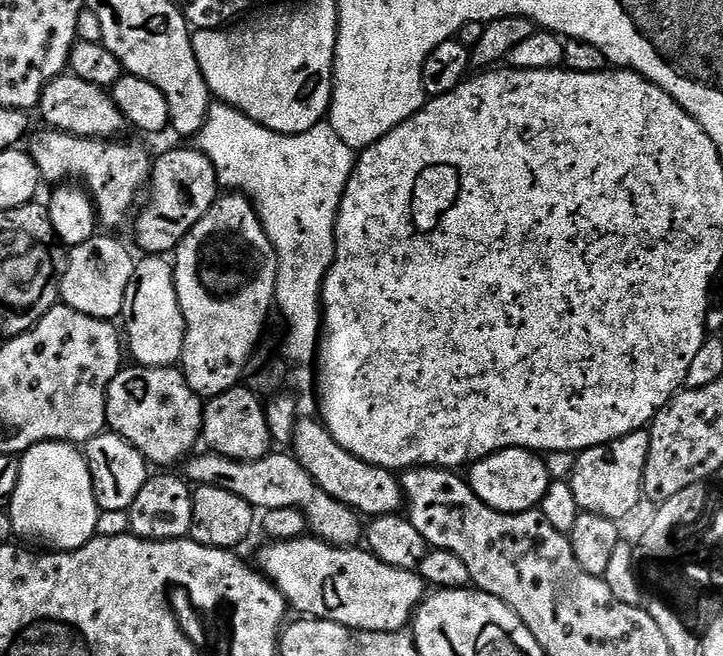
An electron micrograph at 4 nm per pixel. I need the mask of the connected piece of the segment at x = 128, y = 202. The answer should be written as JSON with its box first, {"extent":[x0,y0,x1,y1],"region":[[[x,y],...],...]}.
{"extent":[30,130,154,230],"region":[[[43,130],[44,132],[40,132],[37,134],[36,137],[34,137],[35,135],[33,135],[31,137],[32,140],[32,148],[30,147],[30,155],[32,157],[32,161],[34,161],[34,163],[36,163],[36,168],[40,171],[40,175],[41,177],[43,177],[43,179],[45,181],[48,180],[60,180],[60,181],[56,181],[56,182],[64,182],[67,180],[64,180],[67,178],[67,176],[81,176],[82,179],[84,179],[84,184],[83,187],[85,189],[87,189],[87,191],[90,193],[91,199],[94,201],[94,207],[96,209],[96,214],[99,220],[99,223],[101,225],[104,224],[106,227],[105,229],[108,230],[116,230],[116,229],[112,229],[112,228],[120,228],[123,226],[124,223],[127,222],[128,220],[128,215],[131,214],[132,212],[132,207],[135,206],[136,204],[136,199],[139,198],[140,196],[140,191],[145,189],[147,189],[149,187],[150,184],[150,177],[152,175],[152,170],[154,167],[154,160],[153,157],[148,157],[148,152],[146,149],[143,148],[142,145],[140,144],[115,144],[114,141],[112,140],[108,140],[105,142],[105,144],[103,144],[103,139],[100,138],[89,138],[87,136],[73,136],[71,132],[58,132],[55,130]]]}

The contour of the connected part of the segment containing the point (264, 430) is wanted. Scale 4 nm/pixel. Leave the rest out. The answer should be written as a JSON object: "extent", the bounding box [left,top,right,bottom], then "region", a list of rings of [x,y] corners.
{"extent":[202,387,274,462],"region":[[[251,387],[225,388],[224,391],[215,393],[211,399],[204,405],[202,440],[212,447],[209,449],[215,455],[241,462],[251,462],[269,455],[274,441],[270,434],[266,408],[261,397]]]}

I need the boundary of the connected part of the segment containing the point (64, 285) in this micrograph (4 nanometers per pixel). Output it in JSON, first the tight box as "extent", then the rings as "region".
{"extent":[60,234,136,318],"region":[[[97,234],[92,237],[92,239],[82,242],[81,244],[75,245],[67,253],[66,256],[66,271],[64,273],[64,278],[60,282],[60,294],[63,303],[67,304],[68,307],[78,310],[82,314],[87,316],[94,316],[97,318],[103,317],[104,312],[108,308],[108,304],[119,305],[123,301],[126,290],[130,286],[132,281],[132,275],[136,269],[136,260],[134,256],[128,253],[128,248],[120,240],[115,240],[115,235],[104,234],[108,236],[103,236],[103,234]]]}

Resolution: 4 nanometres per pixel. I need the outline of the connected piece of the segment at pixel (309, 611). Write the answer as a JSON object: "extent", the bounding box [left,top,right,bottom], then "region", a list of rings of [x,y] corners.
{"extent":[261,536,427,634],"region":[[[317,536],[296,537],[292,540],[273,541],[262,554],[261,569],[284,595],[285,601],[300,614],[311,619],[338,622],[345,629],[364,630],[371,634],[403,632],[411,623],[419,604],[425,599],[427,585],[415,571],[387,564],[367,549],[333,545]]]}

